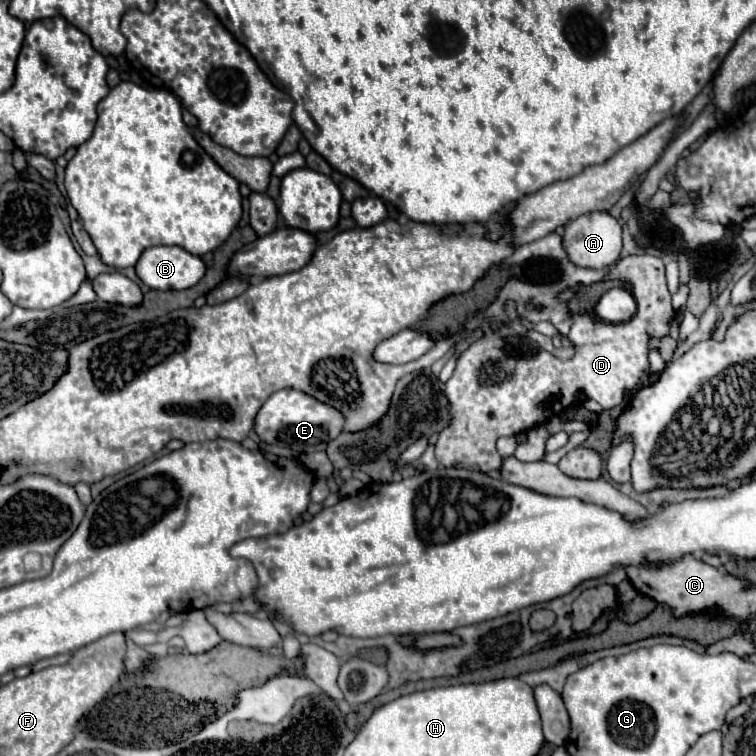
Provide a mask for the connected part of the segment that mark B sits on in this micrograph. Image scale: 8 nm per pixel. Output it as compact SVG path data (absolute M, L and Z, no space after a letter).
M152 246L142 252L134 270L152 290L186 290L198 284L206 264L178 246Z

